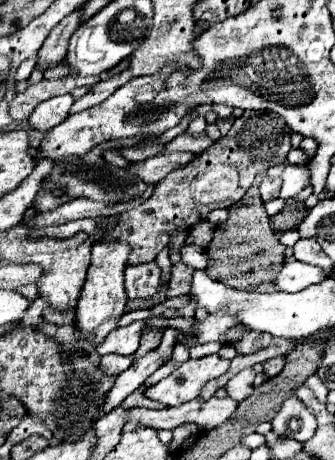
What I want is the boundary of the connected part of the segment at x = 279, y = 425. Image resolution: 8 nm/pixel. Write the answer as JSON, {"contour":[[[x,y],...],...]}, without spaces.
{"contour":[[[290,396],[272,418],[272,428],[276,430],[276,434],[286,434],[288,438],[306,442],[316,432],[316,418],[302,400]]]}

